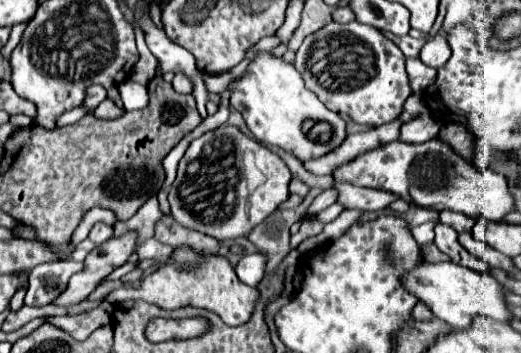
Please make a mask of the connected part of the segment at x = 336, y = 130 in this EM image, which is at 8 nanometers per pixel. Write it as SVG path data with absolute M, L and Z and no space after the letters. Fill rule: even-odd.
M257 52L255 58L249 62L247 70L229 84L231 92L231 106L241 112L247 128L265 146L277 146L299 160L309 160L309 158L319 158L333 148L337 148L345 140L345 120L331 112L319 98L307 90L301 84L301 74L295 70L291 62L285 62L281 56L273 56L271 52ZM305 120L315 120L315 122L327 122L329 136L309 136L303 132L303 122Z

